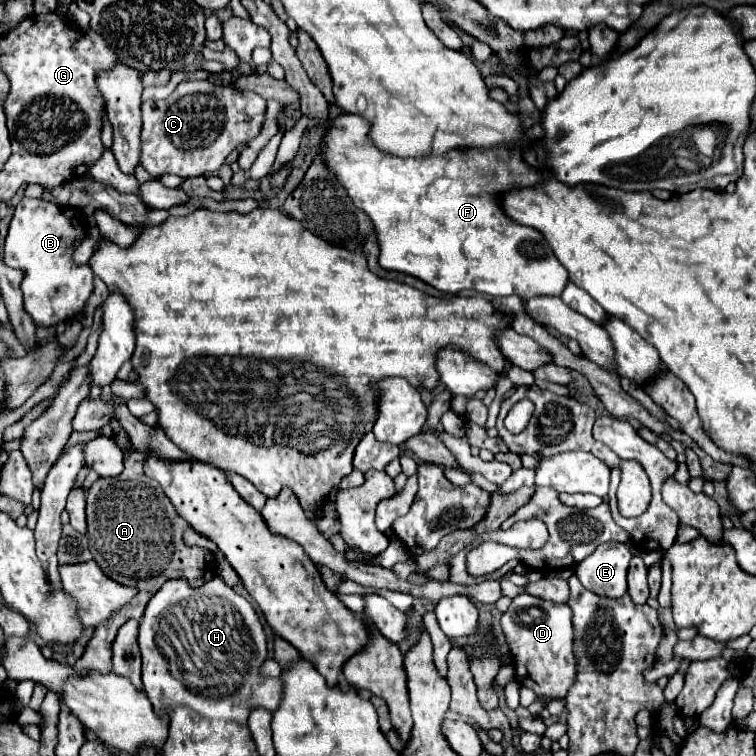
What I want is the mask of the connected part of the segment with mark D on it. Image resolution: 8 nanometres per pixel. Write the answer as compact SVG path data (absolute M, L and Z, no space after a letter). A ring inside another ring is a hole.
M522 593L512 599L508 611L500 619L500 627L514 658L517 680L530 687L538 697L528 711L539 716L546 708L542 699L564 698L574 685L576 659L572 653L572 611L564 603L552 603Z

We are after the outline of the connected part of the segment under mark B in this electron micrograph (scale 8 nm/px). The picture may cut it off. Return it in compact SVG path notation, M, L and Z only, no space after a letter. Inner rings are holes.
M22 199L14 209L14 217L10 221L8 237L4 243L4 263L24 273L24 307L38 327L50 327L62 319L72 319L84 309L94 289L94 273L90 265L76 265L72 259L72 253L84 241L84 237L84 217L78 213L76 219L68 217L66 211L54 203L40 199Z

